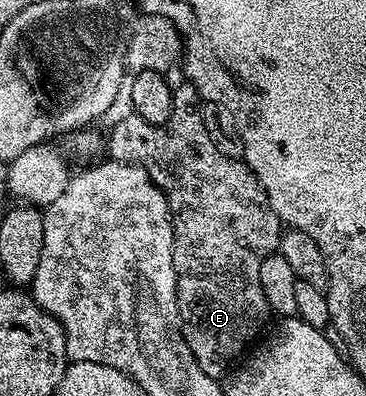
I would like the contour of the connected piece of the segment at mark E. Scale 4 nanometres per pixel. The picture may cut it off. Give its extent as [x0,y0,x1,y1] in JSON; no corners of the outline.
[105,107,281,378]

